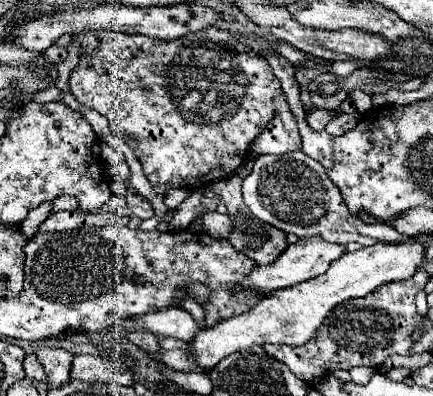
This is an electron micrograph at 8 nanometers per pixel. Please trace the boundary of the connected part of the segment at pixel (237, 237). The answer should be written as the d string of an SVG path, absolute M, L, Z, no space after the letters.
M229 176L229 178L221 178L211 184L212 191L223 196L225 204L227 204L227 216L231 218L231 234L227 240L233 244L233 248L237 248L237 252L255 260L255 264L271 264L287 248L287 236L285 236L285 232L281 232L269 224L261 224L261 220L257 220L249 212L249 208L245 208L241 191L242 181L237 176Z

